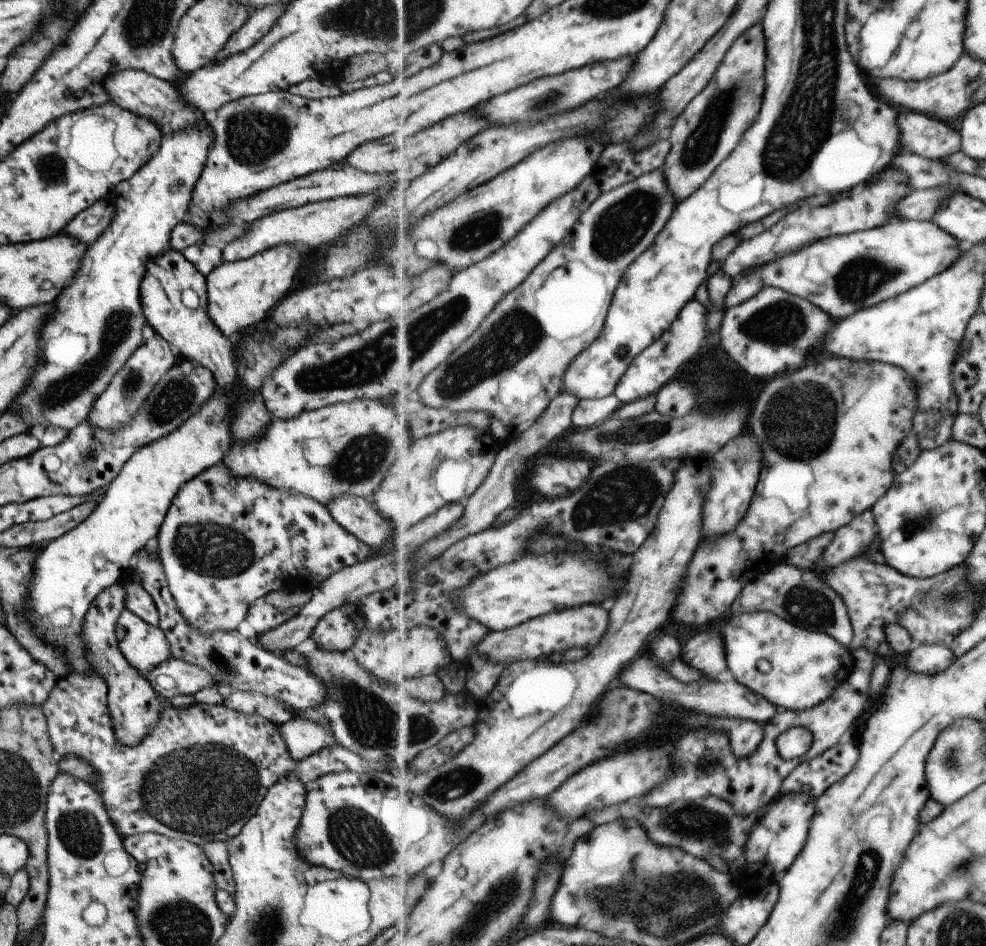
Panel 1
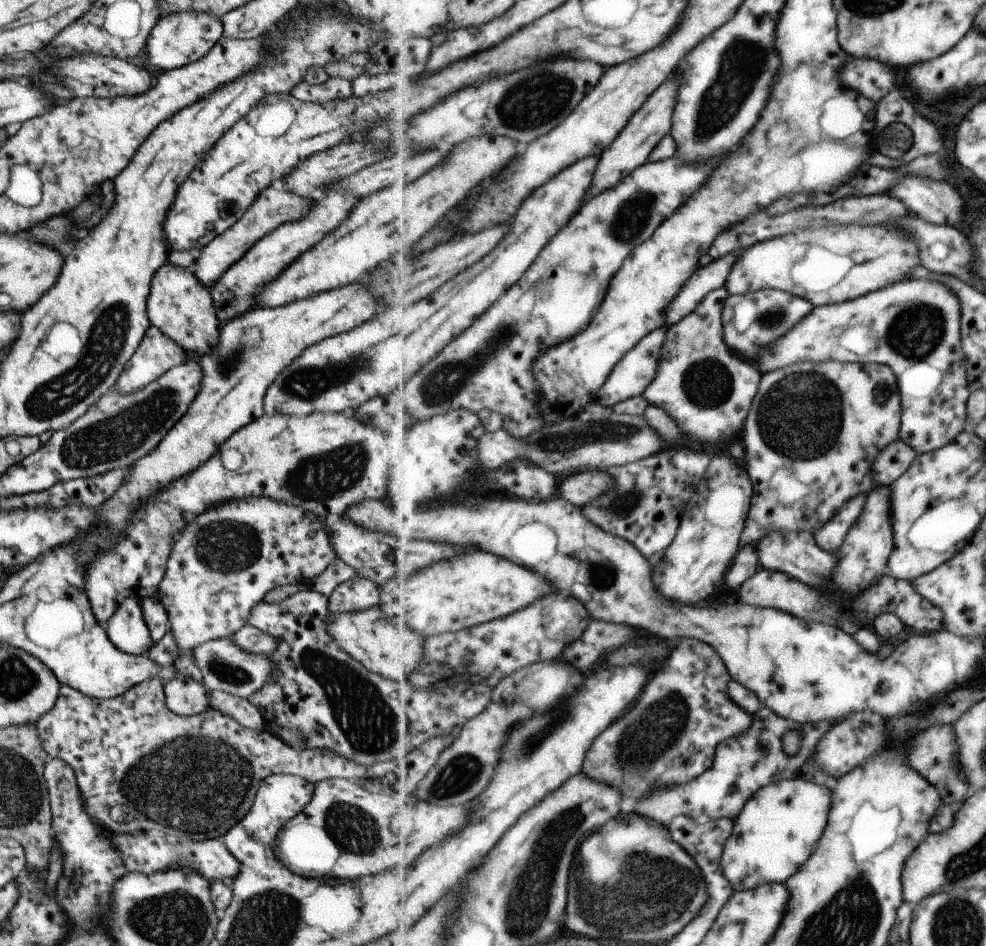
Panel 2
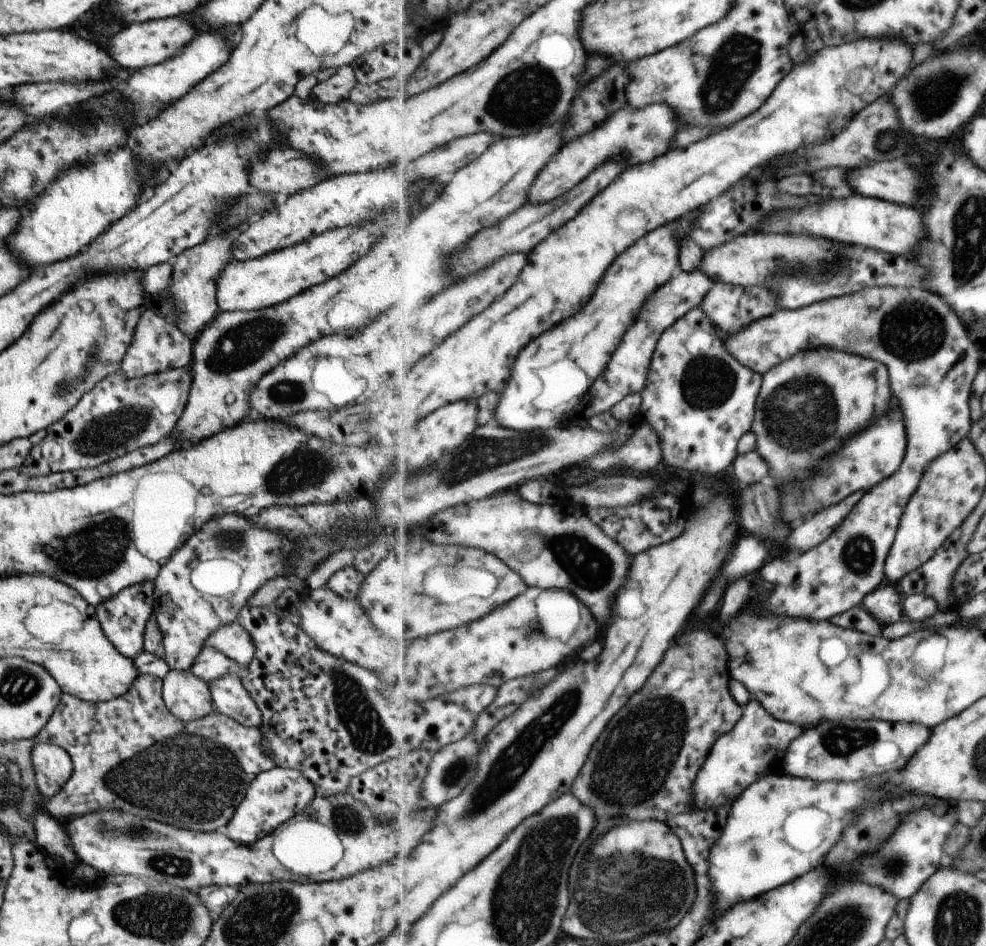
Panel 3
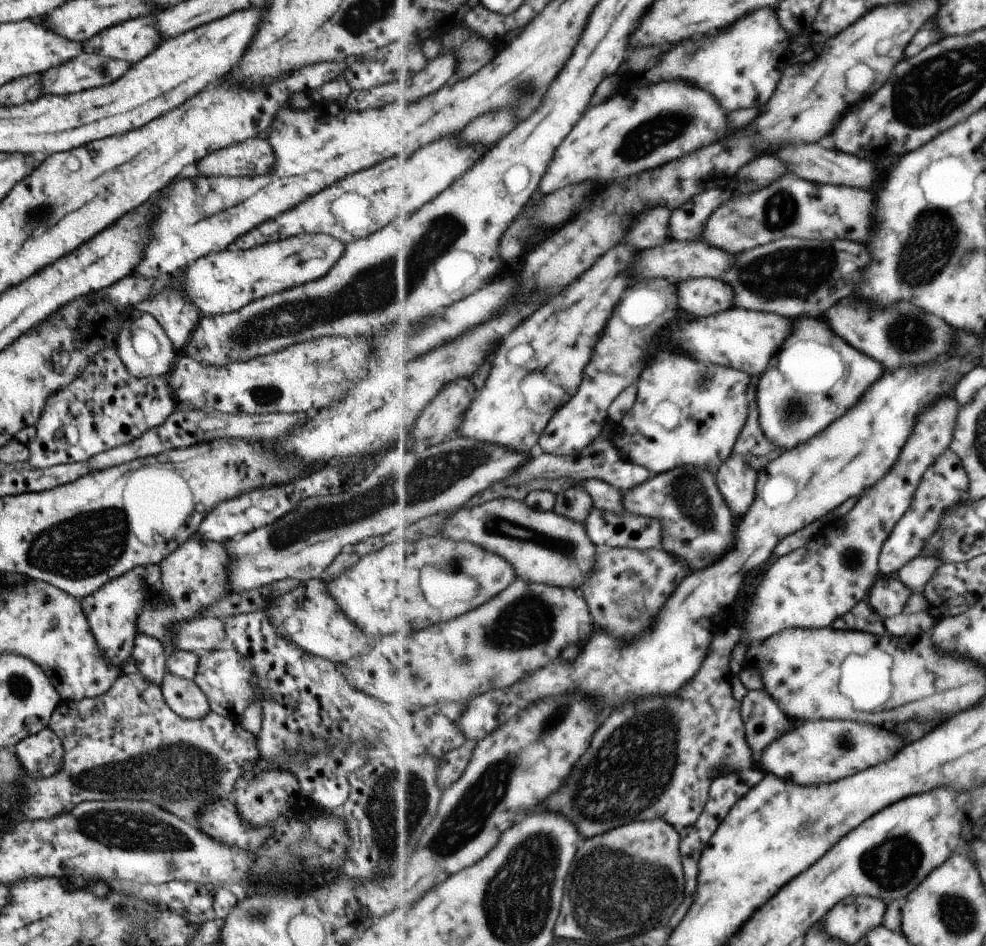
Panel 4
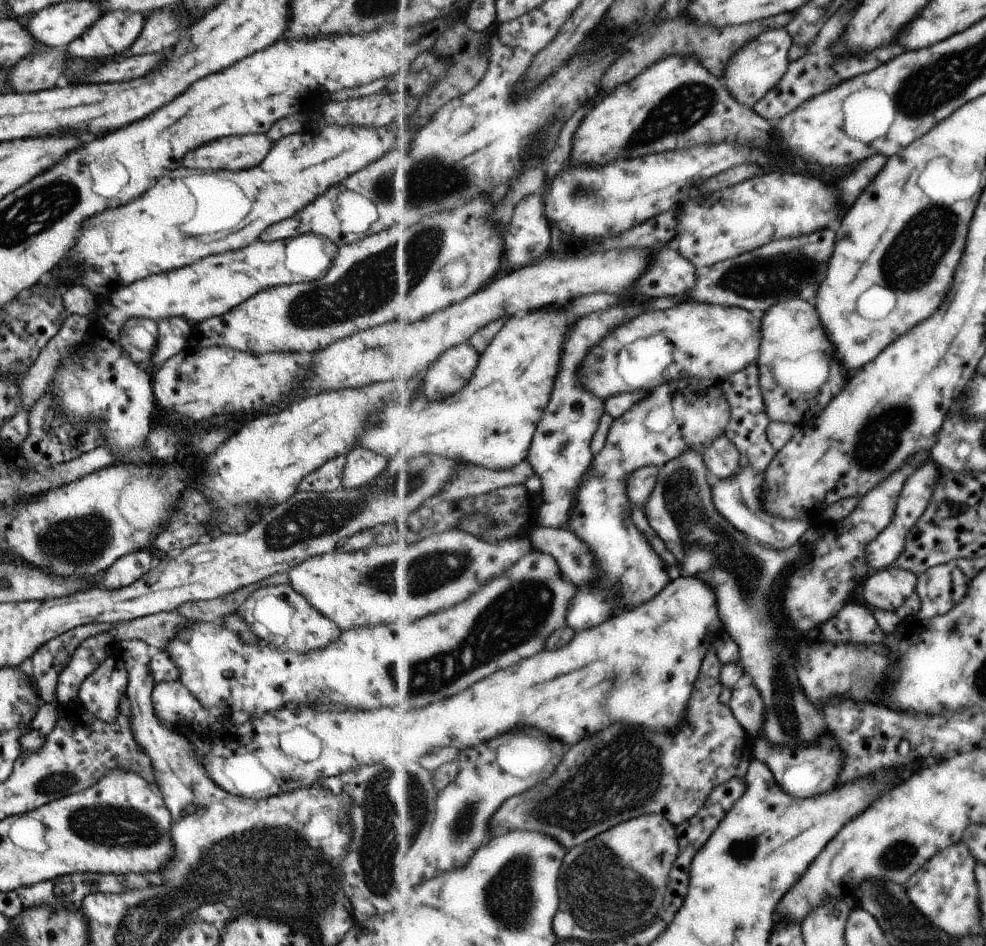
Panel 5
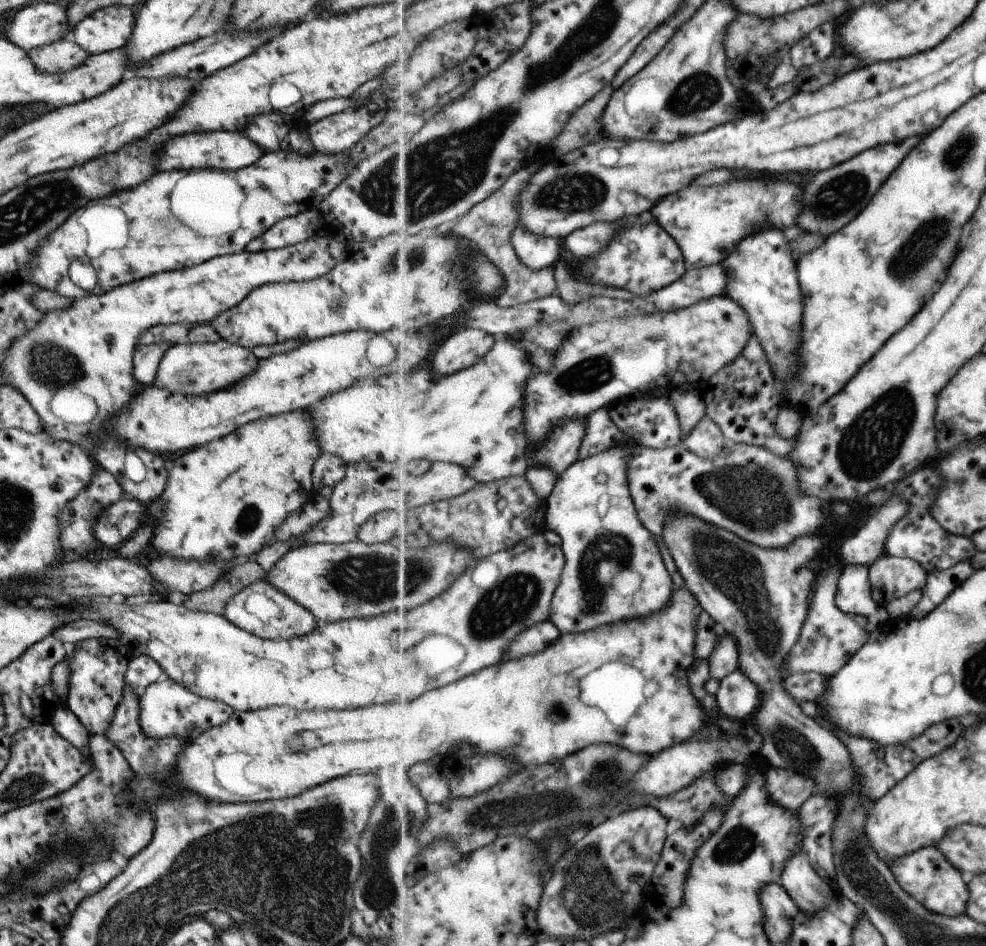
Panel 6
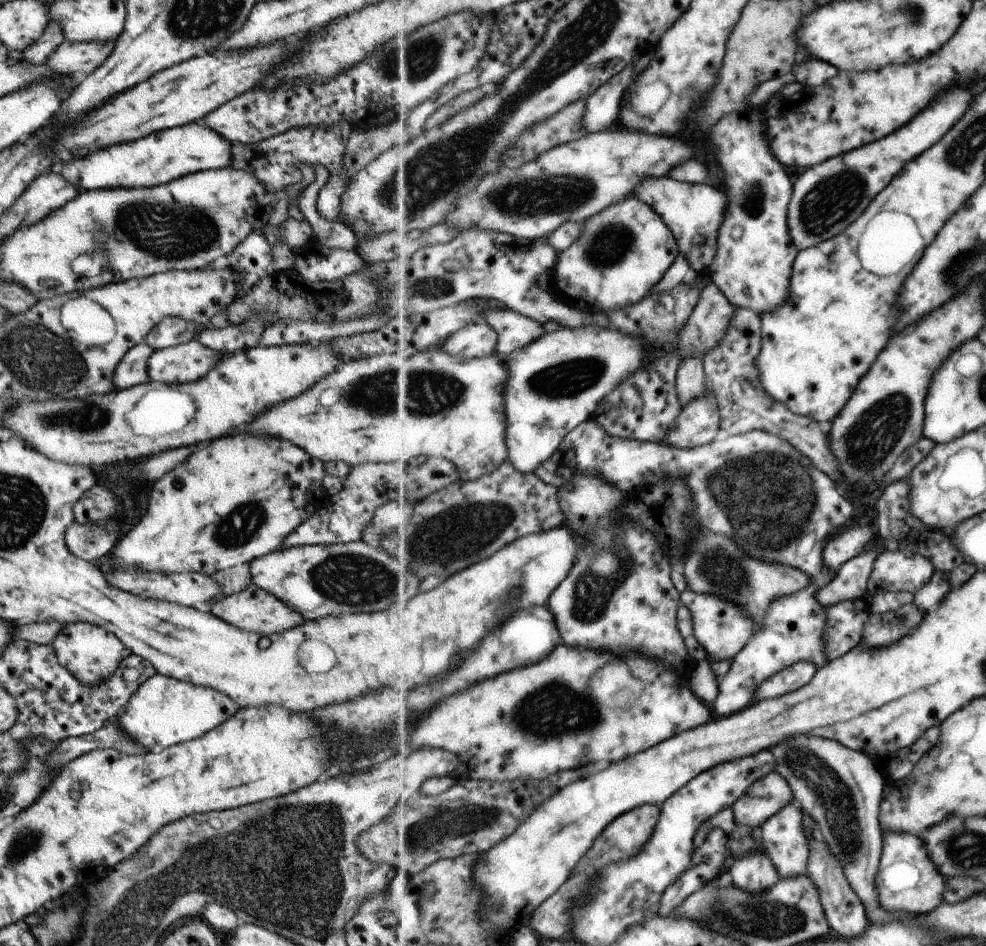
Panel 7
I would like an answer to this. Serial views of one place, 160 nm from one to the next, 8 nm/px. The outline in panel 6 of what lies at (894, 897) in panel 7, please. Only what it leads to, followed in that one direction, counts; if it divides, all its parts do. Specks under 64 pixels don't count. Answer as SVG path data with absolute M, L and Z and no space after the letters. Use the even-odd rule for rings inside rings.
M939 847L922 848L912 855L905 855L903 859L896 859L889 866L899 884L931 912L948 917L958 917L967 912L969 888L963 880L963 874Z

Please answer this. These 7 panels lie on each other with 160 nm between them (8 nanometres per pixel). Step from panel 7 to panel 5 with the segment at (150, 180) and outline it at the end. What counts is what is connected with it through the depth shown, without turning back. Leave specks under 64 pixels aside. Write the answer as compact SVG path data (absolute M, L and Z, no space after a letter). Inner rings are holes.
M263 134L221 138L189 152L181 164L193 170L242 171L259 164L270 147Z

